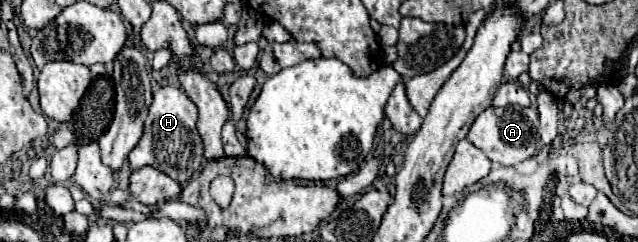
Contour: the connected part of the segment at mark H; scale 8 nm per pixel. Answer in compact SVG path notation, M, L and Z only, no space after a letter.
M170 85L160 87L154 93L154 101L150 105L150 111L144 123L144 135L128 155L130 167L140 169L144 165L150 165L150 167L156 167L158 171L164 171L166 175L176 179L180 185L190 181L200 169L202 151L204 151L200 133L196 129L196 119L198 119L198 109L184 91Z

